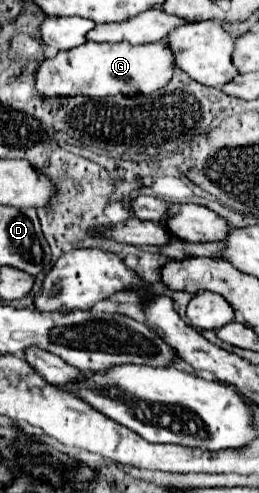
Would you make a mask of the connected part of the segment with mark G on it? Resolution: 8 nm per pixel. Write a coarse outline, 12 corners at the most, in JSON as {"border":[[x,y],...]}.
{"border":[[165,40],[85,42],[43,60],[43,96],[135,96],[171,80]]}

